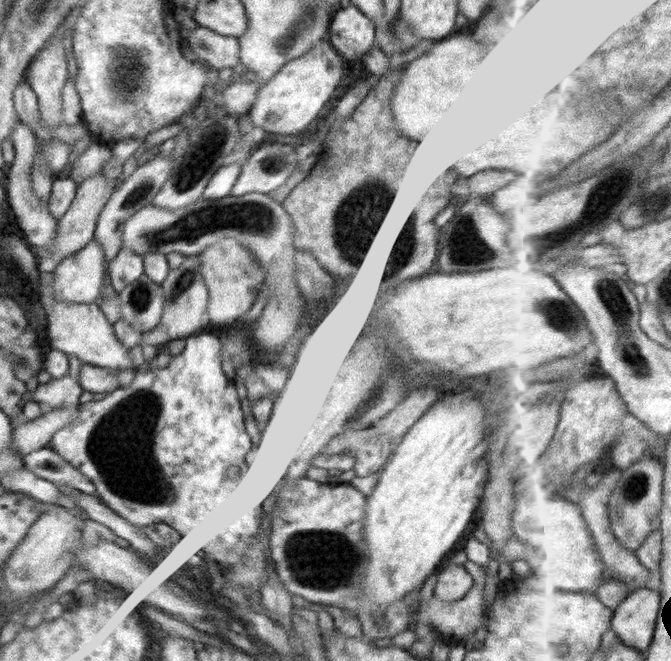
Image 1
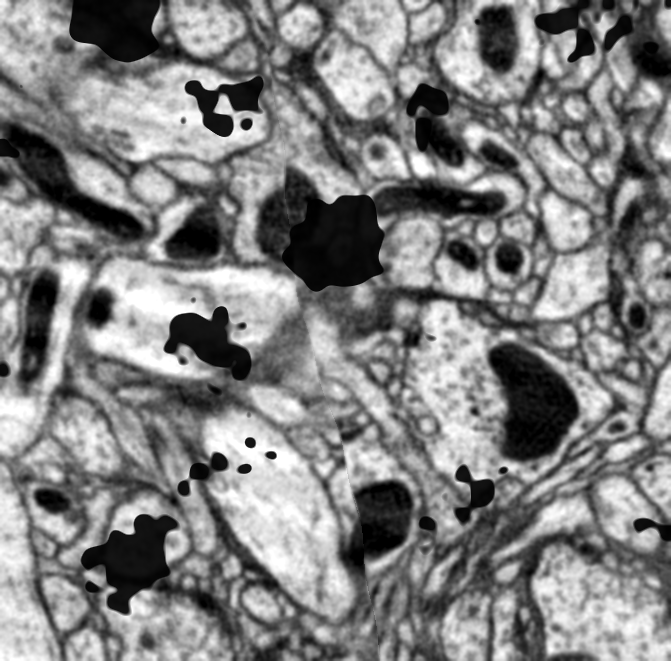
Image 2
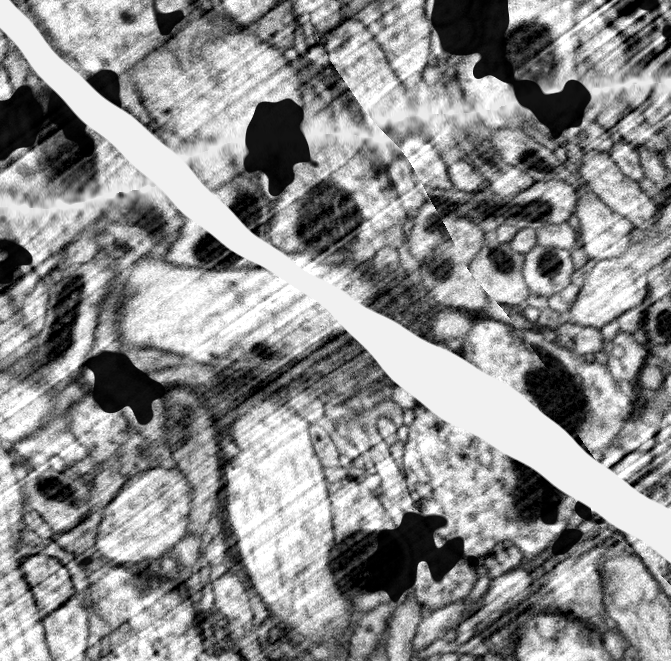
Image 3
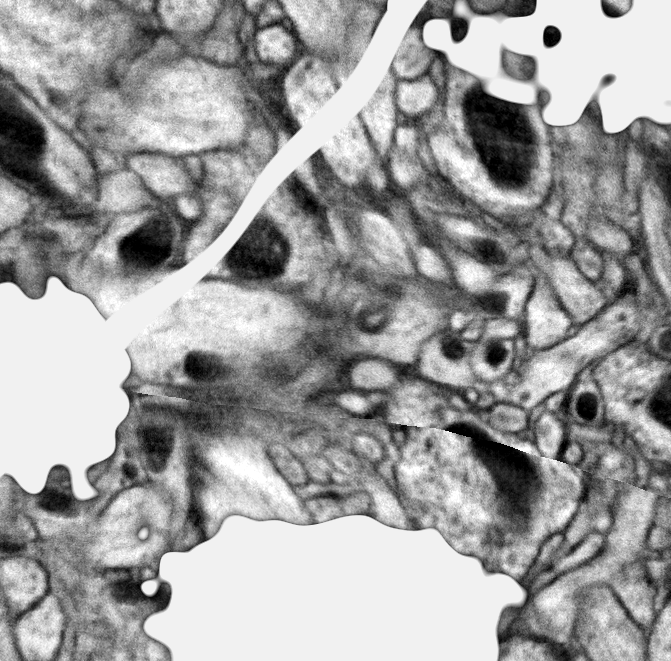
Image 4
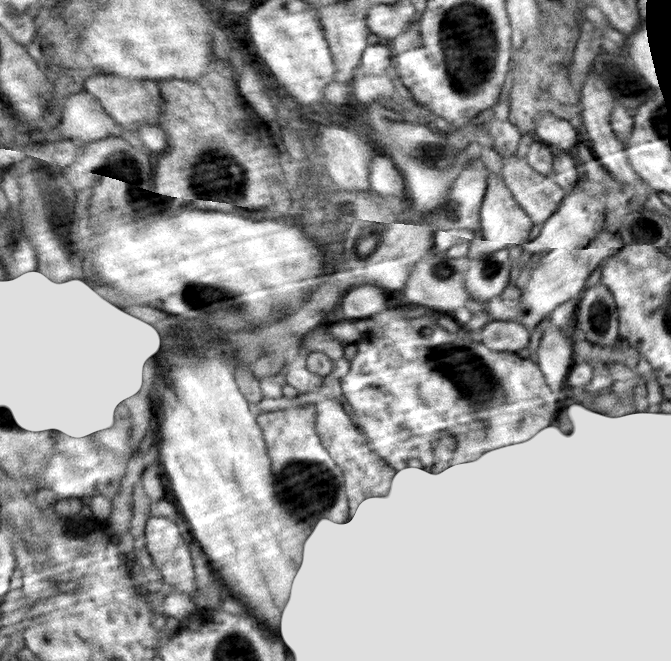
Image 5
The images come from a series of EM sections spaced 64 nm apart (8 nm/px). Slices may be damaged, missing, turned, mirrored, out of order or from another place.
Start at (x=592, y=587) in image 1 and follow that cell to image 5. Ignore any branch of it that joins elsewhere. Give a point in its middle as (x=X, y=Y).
(x=94, y=443)

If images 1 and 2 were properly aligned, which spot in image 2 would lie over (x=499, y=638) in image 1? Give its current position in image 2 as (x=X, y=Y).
(x=218, y=653)

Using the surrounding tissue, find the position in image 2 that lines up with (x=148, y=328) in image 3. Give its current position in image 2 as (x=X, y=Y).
(x=121, y=336)

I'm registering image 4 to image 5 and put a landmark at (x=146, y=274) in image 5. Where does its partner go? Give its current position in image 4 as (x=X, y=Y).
(x=154, y=349)

